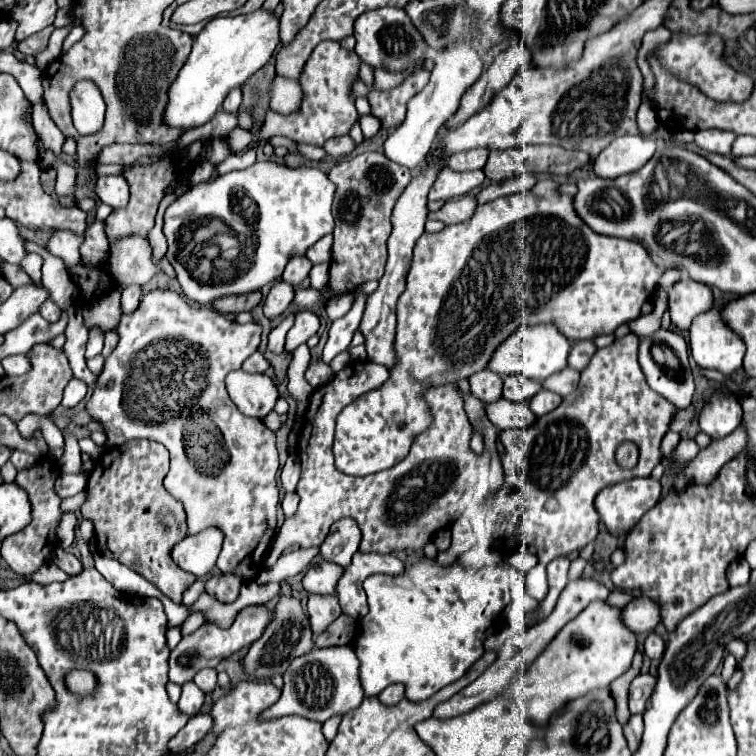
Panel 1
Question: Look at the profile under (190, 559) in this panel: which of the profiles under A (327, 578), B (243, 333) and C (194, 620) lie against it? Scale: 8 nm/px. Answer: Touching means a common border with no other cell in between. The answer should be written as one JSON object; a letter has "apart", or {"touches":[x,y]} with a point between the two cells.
{"A":"apart","B":{"touches":[222,541]},"C":"apart"}

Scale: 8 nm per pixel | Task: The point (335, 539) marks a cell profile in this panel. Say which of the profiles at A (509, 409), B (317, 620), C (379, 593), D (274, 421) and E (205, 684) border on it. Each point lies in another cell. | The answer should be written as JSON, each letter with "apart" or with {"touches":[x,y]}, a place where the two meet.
{"A":"apart","B":"apart","C":"apart","D":"apart","E":"apart"}

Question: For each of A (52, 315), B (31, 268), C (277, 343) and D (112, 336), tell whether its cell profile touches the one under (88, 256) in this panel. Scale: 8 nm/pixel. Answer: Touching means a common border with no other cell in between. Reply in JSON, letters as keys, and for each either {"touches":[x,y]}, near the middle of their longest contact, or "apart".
{"A":"apart","B":"apart","C":"apart","D":"apart"}

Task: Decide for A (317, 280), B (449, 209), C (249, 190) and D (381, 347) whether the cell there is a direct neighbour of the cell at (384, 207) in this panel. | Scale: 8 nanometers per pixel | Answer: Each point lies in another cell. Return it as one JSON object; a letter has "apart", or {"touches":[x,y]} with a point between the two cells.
{"A":{"touches":[329,273]},"B":"apart","C":{"touches":[332,201]},"D":{"touches":[392,226]}}

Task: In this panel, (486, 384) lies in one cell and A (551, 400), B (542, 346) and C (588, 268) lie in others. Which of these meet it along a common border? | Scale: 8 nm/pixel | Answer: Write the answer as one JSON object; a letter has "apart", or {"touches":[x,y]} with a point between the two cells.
{"A":"apart","B":{"touches":[494,371]},"C":{"touches":[477,372]}}

